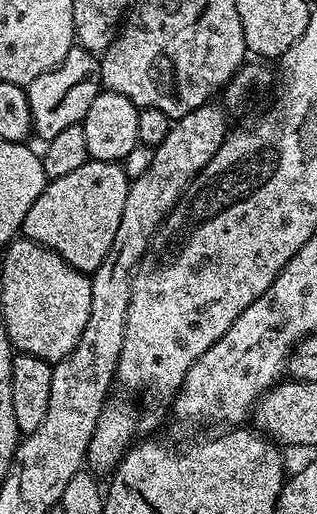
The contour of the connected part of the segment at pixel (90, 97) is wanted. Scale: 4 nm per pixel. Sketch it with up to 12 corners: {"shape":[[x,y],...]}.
{"shape":[[74,46],[28,86],[42,141],[82,123],[101,62]]}

